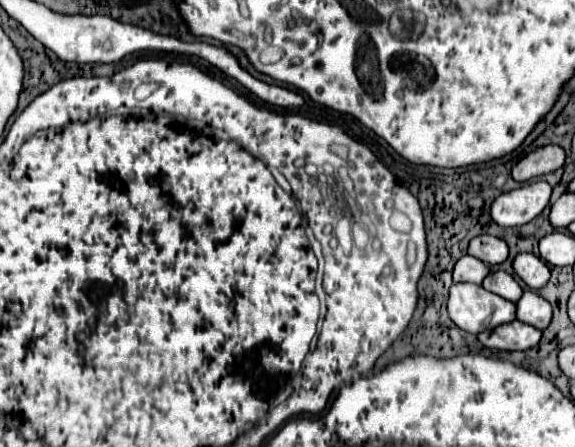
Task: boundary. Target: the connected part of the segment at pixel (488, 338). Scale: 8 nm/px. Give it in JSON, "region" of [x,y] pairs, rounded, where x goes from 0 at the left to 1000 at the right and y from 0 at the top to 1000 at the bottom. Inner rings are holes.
{"region":[[[885,718],[885,723],[875,723],[875,727],[854,736],[854,740],[840,740],[837,749],[830,749],[830,758],[847,781],[913,785],[937,767],[941,740],[917,723],[906,723],[906,718]]]}

